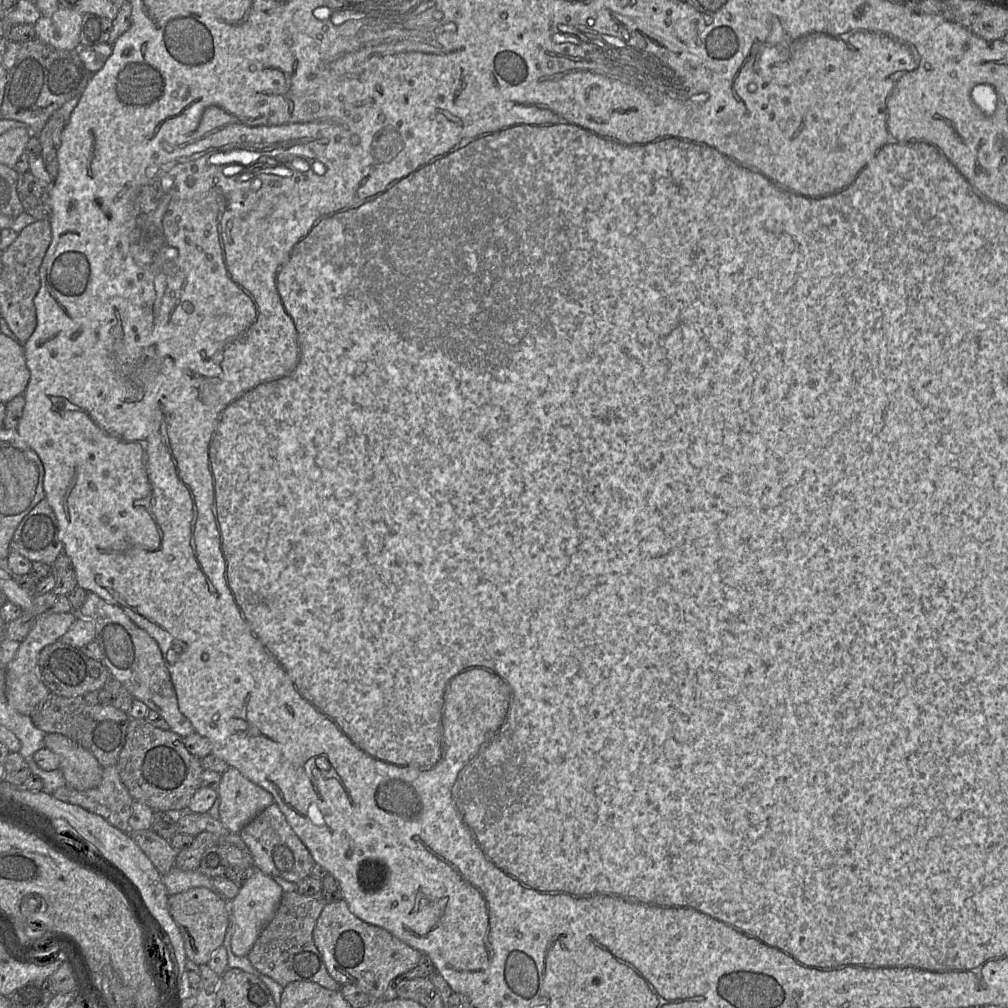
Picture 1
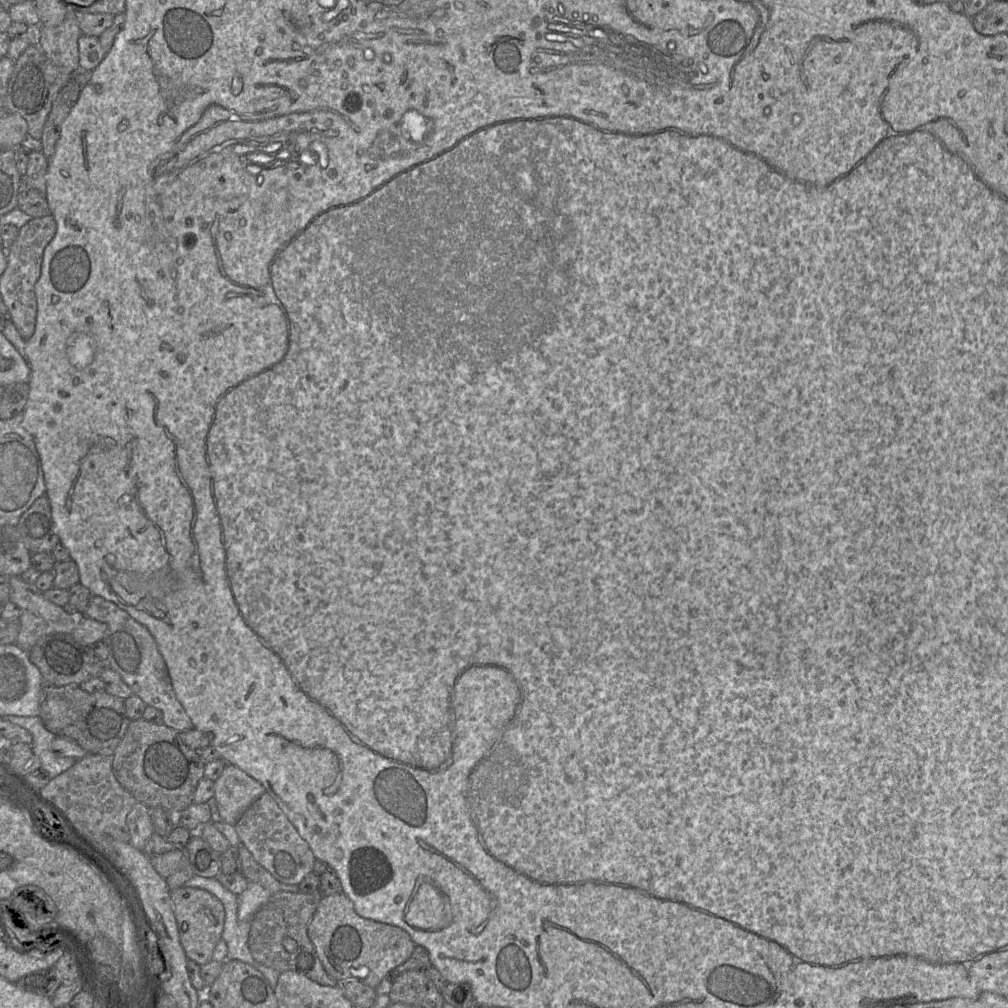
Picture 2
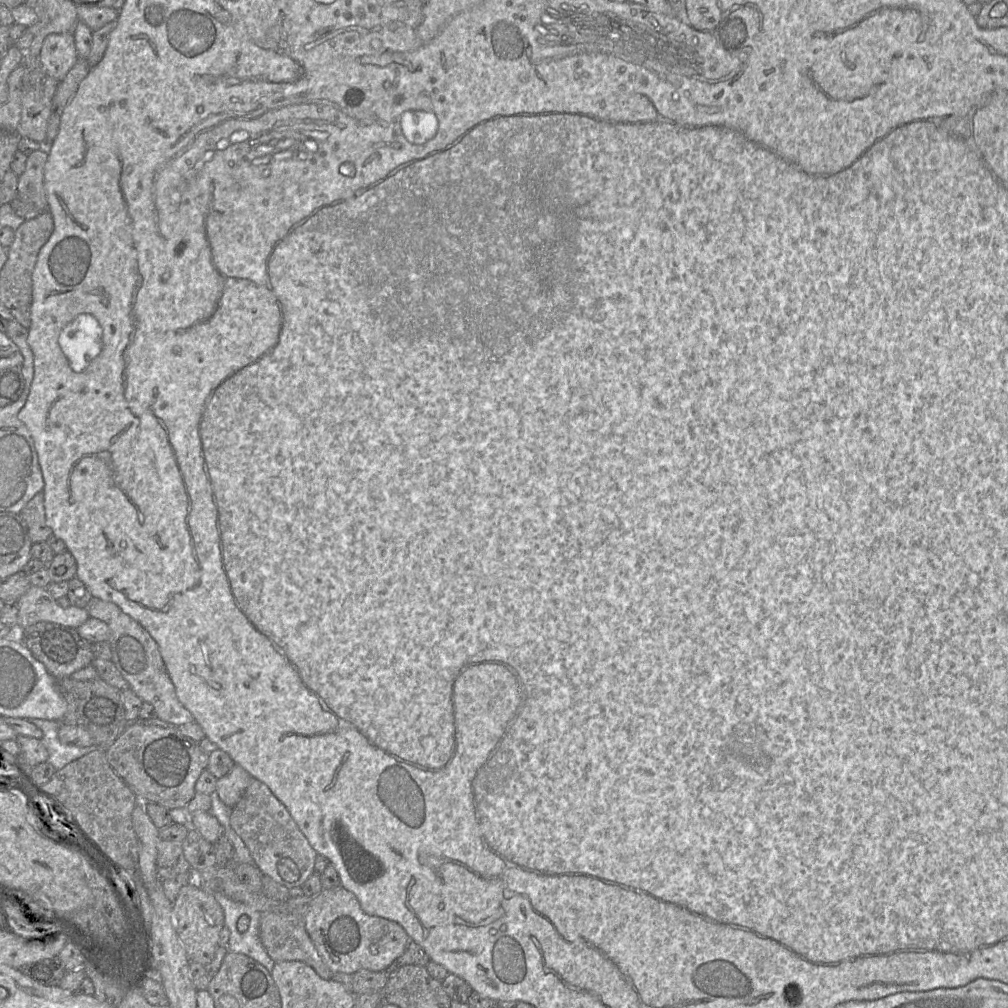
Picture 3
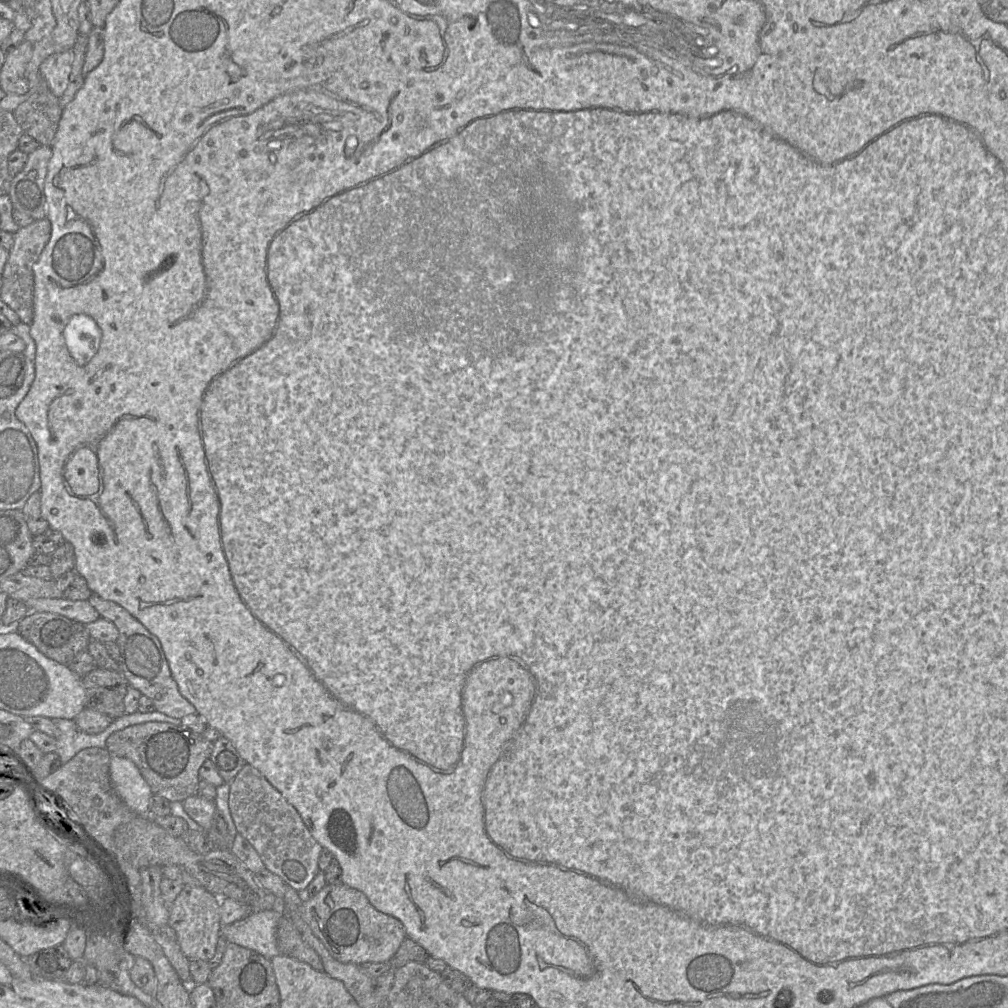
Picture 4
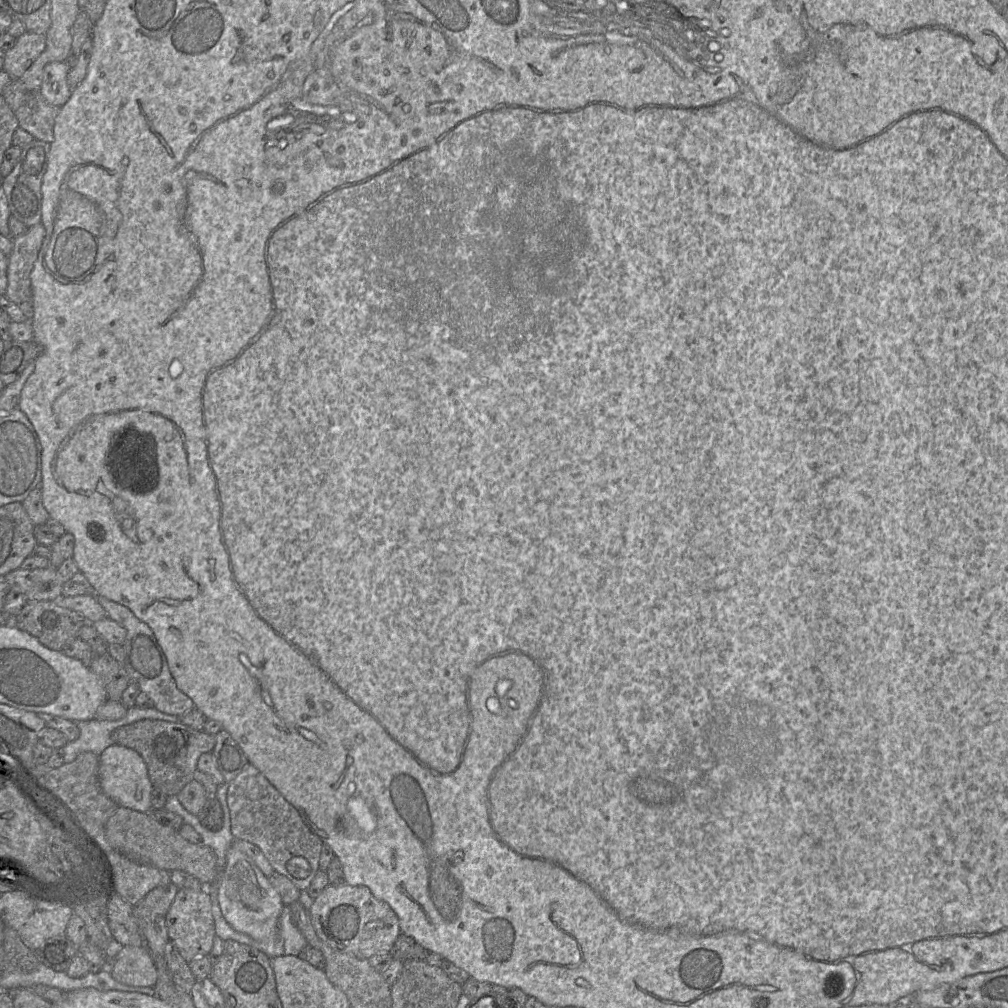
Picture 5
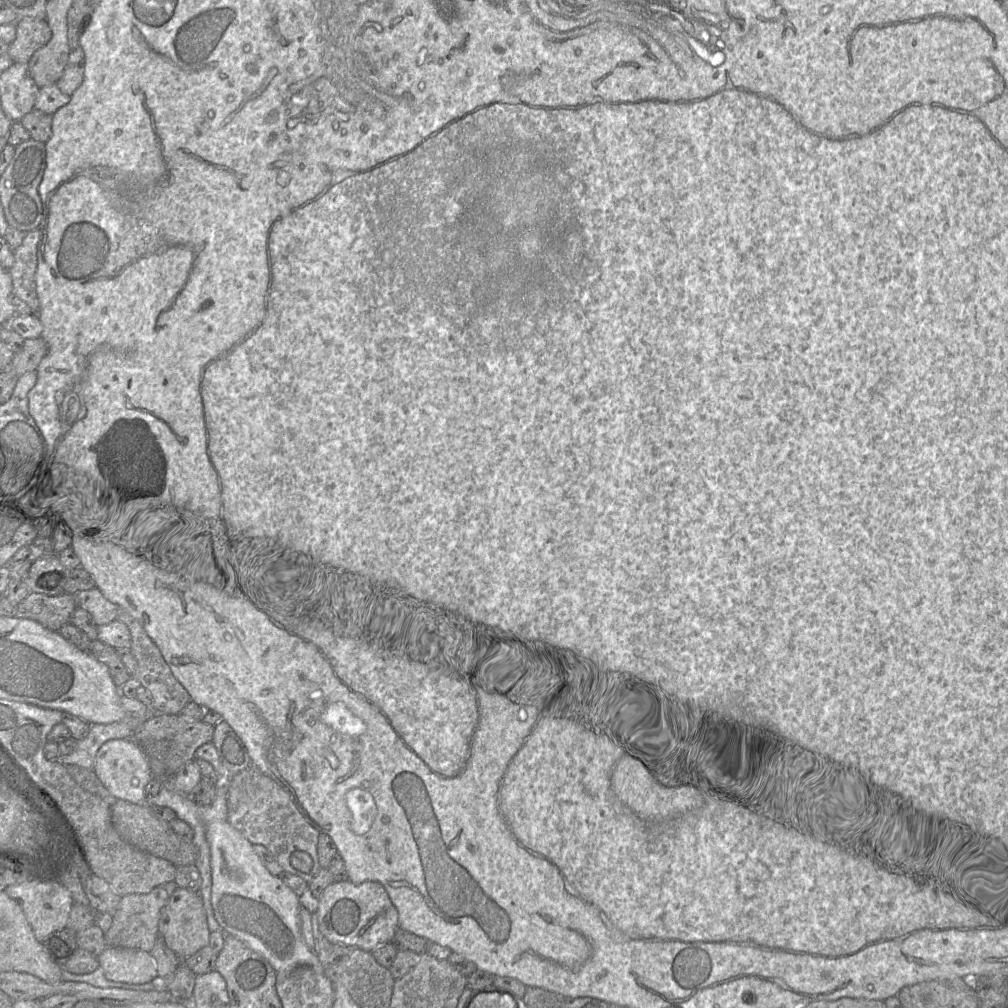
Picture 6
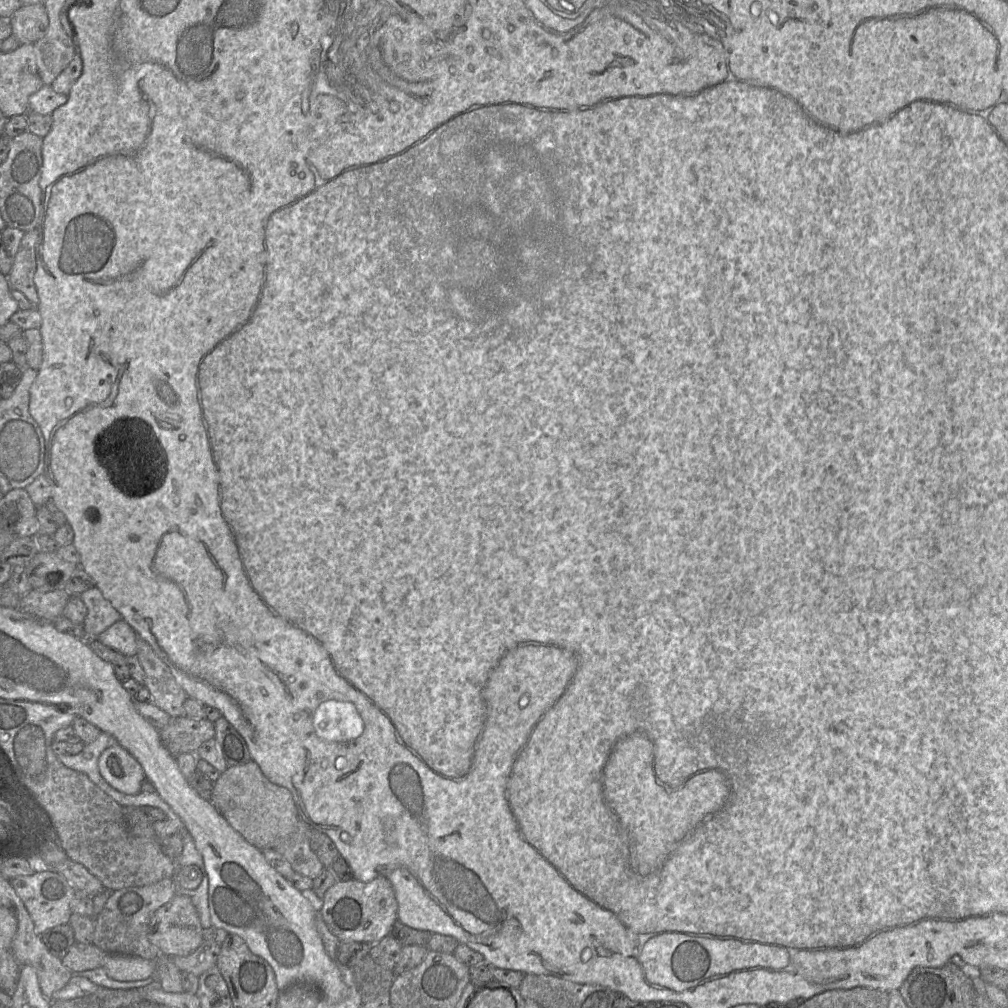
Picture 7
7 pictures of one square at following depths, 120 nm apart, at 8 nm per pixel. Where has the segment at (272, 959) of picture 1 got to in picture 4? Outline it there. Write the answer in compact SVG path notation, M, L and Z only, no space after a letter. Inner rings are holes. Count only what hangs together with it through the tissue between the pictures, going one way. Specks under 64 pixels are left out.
M284 916L278 924L277 943L280 954L306 962L315 970L324 970L318 953L304 941L292 921Z

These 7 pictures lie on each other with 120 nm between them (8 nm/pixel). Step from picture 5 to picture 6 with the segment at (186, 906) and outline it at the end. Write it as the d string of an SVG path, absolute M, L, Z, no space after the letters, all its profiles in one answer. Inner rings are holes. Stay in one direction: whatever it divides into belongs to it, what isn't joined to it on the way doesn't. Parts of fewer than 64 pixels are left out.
M177 887L167 904L161 909L158 931L166 945L181 959L185 959L209 945L211 932L208 928L203 900L199 893Z

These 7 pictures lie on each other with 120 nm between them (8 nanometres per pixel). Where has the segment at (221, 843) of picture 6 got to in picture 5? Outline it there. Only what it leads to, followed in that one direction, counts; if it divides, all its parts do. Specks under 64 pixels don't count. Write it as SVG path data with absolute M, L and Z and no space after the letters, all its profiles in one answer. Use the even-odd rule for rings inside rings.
M233 845L226 854L225 867L217 879L218 903L227 923L258 942L274 940L284 903L278 891L254 861Z

